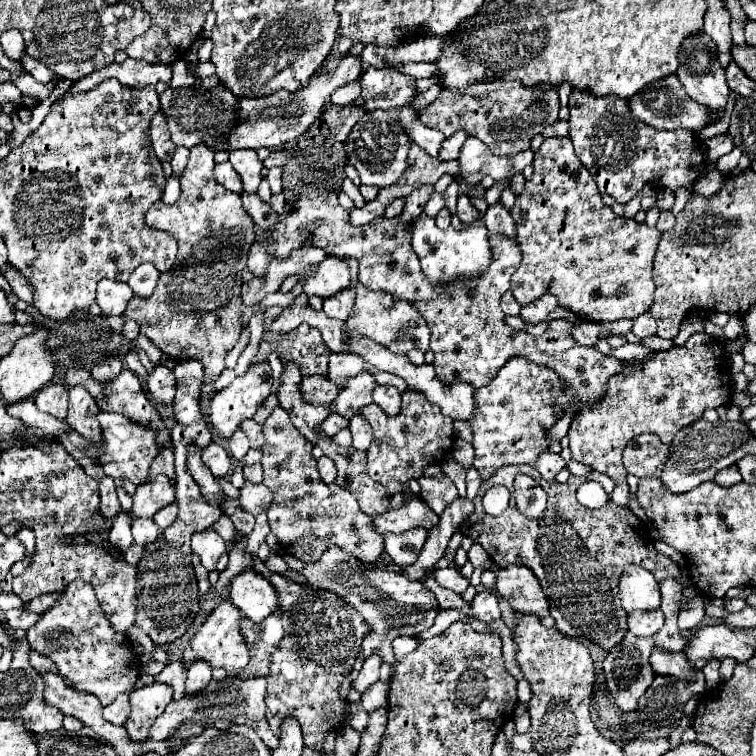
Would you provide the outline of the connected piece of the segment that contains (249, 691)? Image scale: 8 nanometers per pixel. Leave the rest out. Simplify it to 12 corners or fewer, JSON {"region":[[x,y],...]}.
{"region":[[226,678],[170,702],[150,728],[166,740],[186,722],[248,724],[274,750],[266,678]]}

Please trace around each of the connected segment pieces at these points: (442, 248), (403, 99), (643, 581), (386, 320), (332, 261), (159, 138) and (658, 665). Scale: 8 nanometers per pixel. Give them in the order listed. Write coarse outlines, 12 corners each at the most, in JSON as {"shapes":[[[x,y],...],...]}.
{"shapes":[[[420,214],[412,248],[432,280],[490,264],[484,222],[440,230]],[[394,68],[360,76],[366,110],[392,110],[414,100],[414,78]],[[628,566],[620,578],[626,612],[656,610],[660,584]],[[356,286],[346,330],[392,352],[428,352],[410,302]],[[324,258],[304,294],[330,298],[350,286],[348,264]],[[158,112],[150,124],[150,142],[160,162],[170,162],[176,146],[166,116]],[[654,650],[656,674],[692,678],[686,654]]]}

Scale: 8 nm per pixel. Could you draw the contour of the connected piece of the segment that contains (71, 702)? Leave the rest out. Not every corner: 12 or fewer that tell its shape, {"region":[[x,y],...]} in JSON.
{"region":[[44,672],[44,701],[76,716],[100,740],[130,742],[102,716],[94,694]]}

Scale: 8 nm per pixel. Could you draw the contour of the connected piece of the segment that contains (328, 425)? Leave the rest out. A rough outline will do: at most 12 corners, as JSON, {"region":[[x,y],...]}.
{"region":[[330,414],[322,422],[322,432],[334,436],[348,428],[348,420],[340,414]]}

